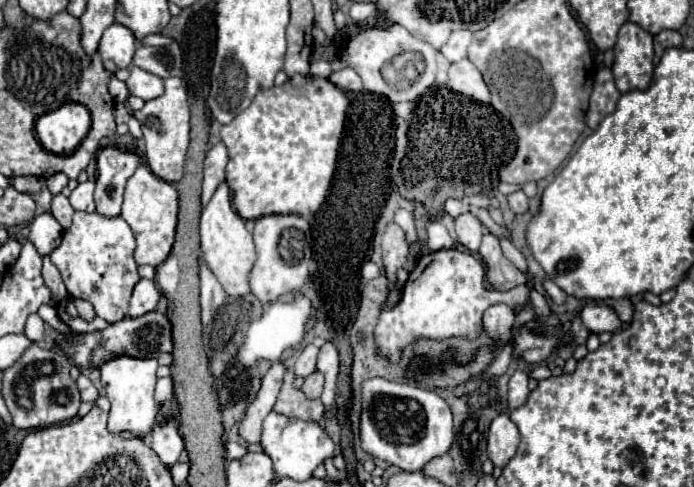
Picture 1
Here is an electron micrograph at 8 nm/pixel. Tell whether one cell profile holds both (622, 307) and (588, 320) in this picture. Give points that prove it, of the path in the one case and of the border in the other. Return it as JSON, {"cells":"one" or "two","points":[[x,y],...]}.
{"cells":"two","points":[[594,302],[594,304],[597,305],[611,307],[611,309],[615,311],[617,317],[622,322]]}

